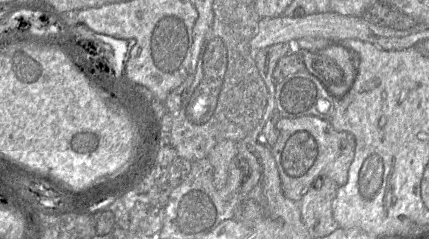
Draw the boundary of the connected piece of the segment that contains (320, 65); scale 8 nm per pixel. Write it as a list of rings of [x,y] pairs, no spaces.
[[[340,43],[316,52],[300,52],[305,69],[327,85],[338,98],[352,87],[359,67],[359,54]]]

